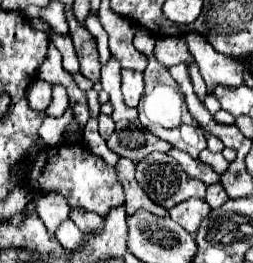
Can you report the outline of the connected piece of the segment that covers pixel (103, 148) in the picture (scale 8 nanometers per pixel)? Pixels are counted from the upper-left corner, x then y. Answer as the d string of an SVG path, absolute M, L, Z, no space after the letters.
M91 117L83 131L84 146L101 157L108 165L115 166L119 156L111 151L98 131L98 119Z

